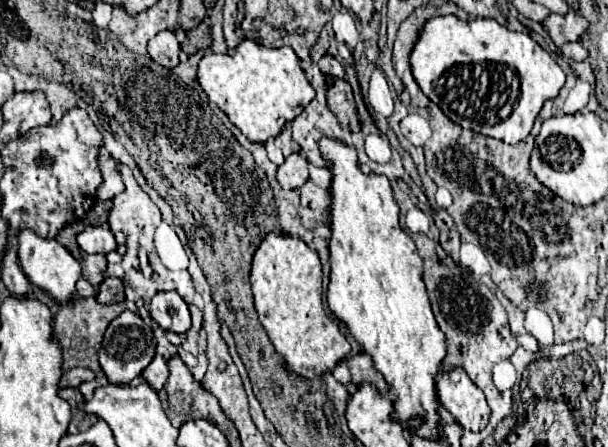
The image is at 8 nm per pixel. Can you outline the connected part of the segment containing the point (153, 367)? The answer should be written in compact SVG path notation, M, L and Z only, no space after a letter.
M156 354L154 360L148 364L148 368L144 368L142 376L146 378L146 382L154 390L160 390L166 384L166 380L168 380L168 364L166 364L166 360L160 354Z

